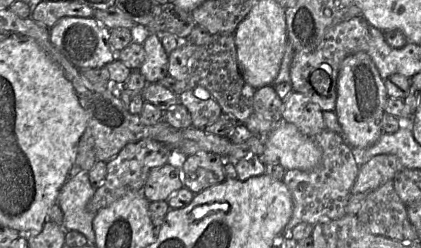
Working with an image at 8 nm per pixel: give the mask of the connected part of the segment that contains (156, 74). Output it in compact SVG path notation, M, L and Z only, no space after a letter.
M156 34L146 37L142 46L145 60L138 71L147 83L159 83L168 75L168 54Z

